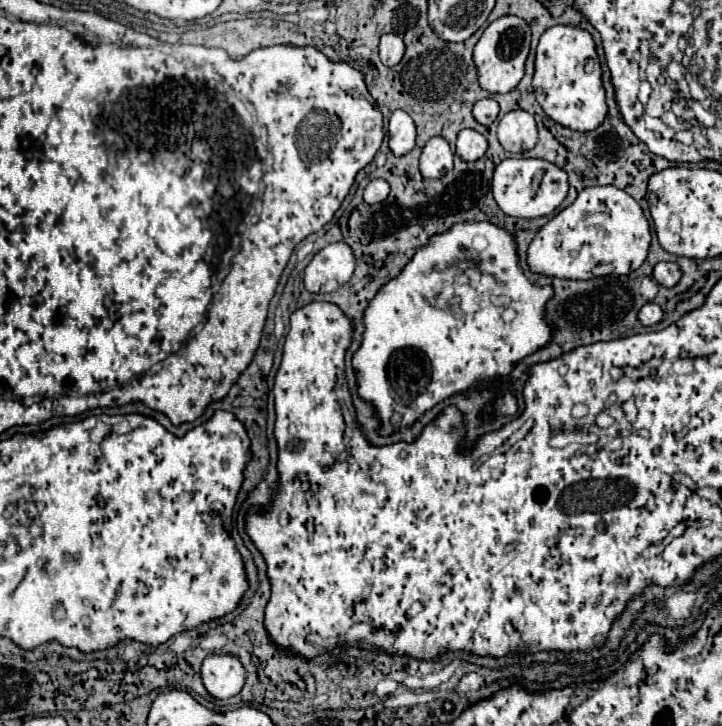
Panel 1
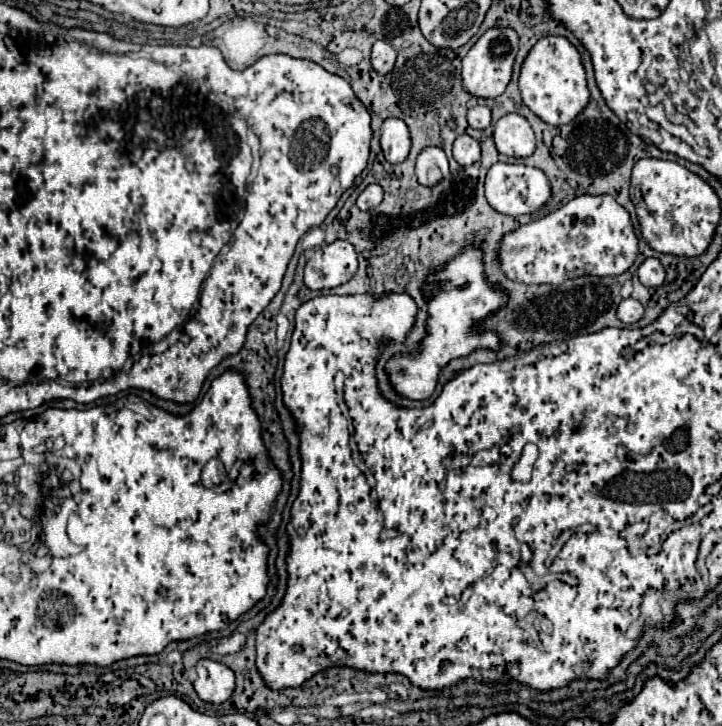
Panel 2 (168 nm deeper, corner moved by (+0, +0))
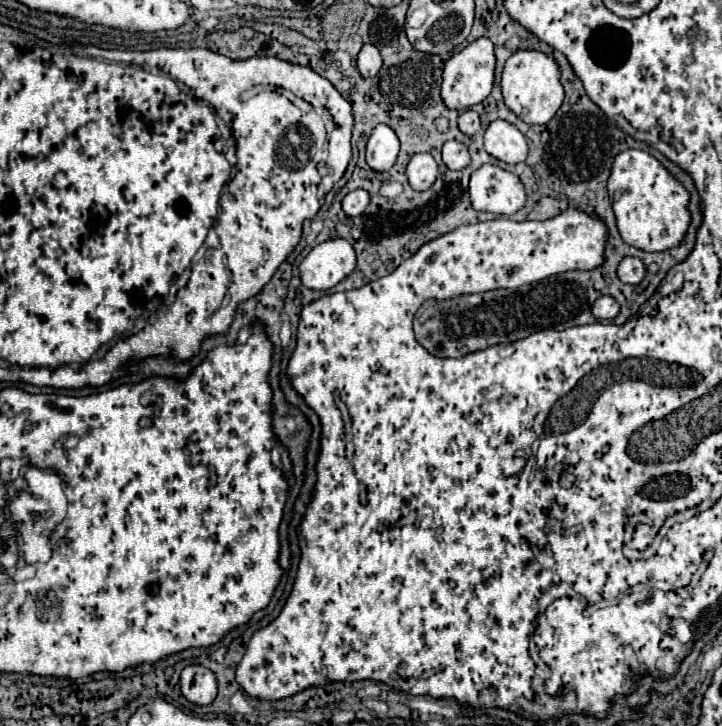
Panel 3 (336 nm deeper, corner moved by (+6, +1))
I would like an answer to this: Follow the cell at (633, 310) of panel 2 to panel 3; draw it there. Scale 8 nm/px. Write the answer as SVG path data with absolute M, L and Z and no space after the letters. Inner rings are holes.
M603 295L595 301L593 315L597 319L615 319L619 315L619 303L611 295Z

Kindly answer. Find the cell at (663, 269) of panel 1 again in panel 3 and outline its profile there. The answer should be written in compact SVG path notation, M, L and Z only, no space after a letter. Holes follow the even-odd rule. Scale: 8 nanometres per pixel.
M625 257L625 259L621 261L619 269L617 269L619 279L621 279L623 283L629 283L629 285L641 283L643 277L645 277L645 273L647 273L647 269L645 269L643 261L637 259L637 257Z

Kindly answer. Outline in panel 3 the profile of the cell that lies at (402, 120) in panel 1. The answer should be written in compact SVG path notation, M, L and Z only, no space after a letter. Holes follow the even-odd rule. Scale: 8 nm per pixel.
M377 125L367 141L367 163L375 171L389 171L399 155L399 139L389 125Z

